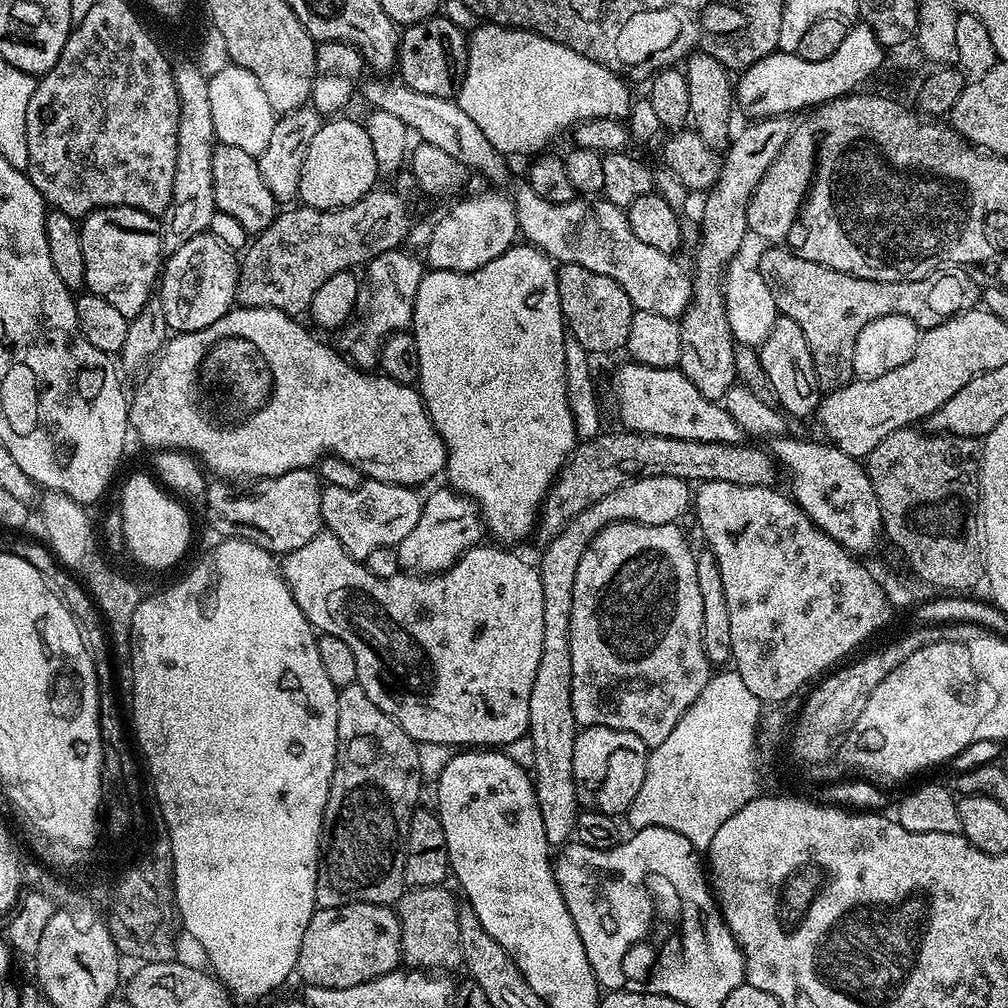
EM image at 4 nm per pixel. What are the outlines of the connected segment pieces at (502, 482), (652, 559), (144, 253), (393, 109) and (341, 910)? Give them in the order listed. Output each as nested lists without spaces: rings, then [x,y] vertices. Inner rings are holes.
[[[517,242],[511,248],[507,248],[501,256],[494,258],[494,262],[486,262],[486,266],[473,272],[425,271],[416,291],[416,301],[412,311],[410,331],[418,346],[418,370],[420,371],[418,391],[424,400],[430,422],[442,438],[444,449],[448,451],[446,477],[448,476],[449,481],[447,480],[447,483],[455,491],[468,496],[476,503],[485,529],[489,533],[493,532],[500,539],[497,541],[508,546],[512,546],[515,540],[522,539],[527,532],[529,535],[535,529],[544,496],[578,444],[574,418],[570,414],[570,406],[566,398],[566,354],[564,353],[566,325],[558,298],[556,269],[557,265],[551,256],[527,242]]]
[[[617,522],[607,524],[588,543],[588,549],[578,562],[578,574],[574,578],[574,610],[570,614],[570,666],[572,667],[572,705],[577,725],[589,728],[597,724],[614,730],[626,730],[638,734],[650,750],[662,746],[667,735],[684,711],[702,694],[710,675],[710,665],[702,646],[702,594],[698,590],[696,552],[688,545],[679,523],[650,526]]]
[[[99,208],[88,213],[80,224],[82,258],[86,261],[84,283],[87,291],[98,298],[106,298],[106,302],[113,304],[123,316],[131,318],[142,314],[148,301],[153,299],[154,289],[162,276],[162,261],[166,253],[161,232],[161,221],[137,208]]]
[[[372,78],[365,79],[359,85],[358,92],[364,100],[375,110],[386,110],[386,114],[394,114],[402,118],[402,122],[413,133],[420,135],[419,139],[425,144],[438,146],[438,150],[446,150],[463,164],[467,164],[473,173],[481,172],[488,180],[493,180],[493,185],[500,186],[508,176],[508,164],[503,152],[498,151],[486,138],[482,130],[471,120],[468,114],[452,98],[434,98],[430,94],[418,94],[418,90],[407,88],[399,79]]]
[[[347,904],[337,908],[316,908],[302,934],[302,946],[298,950],[296,972],[308,986],[345,988],[358,986],[358,982],[373,980],[401,967],[400,920],[386,904]]]

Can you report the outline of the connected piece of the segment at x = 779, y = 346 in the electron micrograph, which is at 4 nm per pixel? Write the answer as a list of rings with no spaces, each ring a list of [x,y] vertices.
[[[777,315],[770,334],[766,334],[766,338],[758,346],[758,355],[760,357],[760,367],[764,370],[767,387],[769,389],[772,387],[776,391],[777,398],[780,399],[778,401],[779,407],[790,416],[791,414],[794,416],[808,416],[811,412],[813,415],[817,411],[822,396],[818,391],[816,382],[814,358],[810,346],[806,342],[806,334],[802,332],[802,326],[798,326],[798,322],[794,322],[794,318]]]

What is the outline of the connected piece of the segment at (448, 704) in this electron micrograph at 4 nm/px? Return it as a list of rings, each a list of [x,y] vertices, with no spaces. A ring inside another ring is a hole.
[[[322,530],[317,536],[310,538],[310,542],[306,542],[304,546],[298,546],[293,552],[283,553],[282,559],[279,561],[278,567],[280,574],[284,577],[284,581],[290,590],[290,594],[294,598],[294,602],[298,602],[298,610],[302,610],[302,614],[307,618],[308,623],[312,625],[317,633],[325,636],[333,636],[342,642],[346,642],[346,646],[350,646],[351,652],[354,653],[354,658],[358,662],[358,674],[356,675],[356,679],[362,686],[362,690],[366,690],[370,702],[374,702],[374,706],[378,706],[378,710],[382,710],[390,718],[394,718],[394,722],[398,722],[398,726],[402,726],[402,730],[406,730],[406,734],[410,734],[410,738],[415,740],[417,745],[447,744],[449,746],[507,746],[510,741],[522,738],[528,731],[528,723],[530,722],[530,689],[534,687],[534,674],[538,674],[538,662],[542,659],[542,578],[540,577],[539,567],[537,567],[533,561],[531,564],[530,561],[523,560],[520,556],[515,556],[515,554],[512,553],[512,550],[509,550],[507,547],[484,547],[485,546],[477,546],[468,549],[460,559],[453,562],[444,572],[437,572],[435,574],[401,574],[399,576],[391,576],[390,578],[378,578],[374,574],[370,574],[370,570],[363,562],[355,560],[353,556],[344,549],[342,542],[338,542],[338,538],[334,533]]]

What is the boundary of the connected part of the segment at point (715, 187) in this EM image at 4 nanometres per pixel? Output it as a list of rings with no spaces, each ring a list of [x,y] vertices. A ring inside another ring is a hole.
[[[767,116],[764,120],[753,119],[748,122],[744,129],[733,135],[726,151],[722,156],[716,174],[716,183],[712,185],[708,196],[704,200],[704,209],[700,212],[700,245],[696,248],[696,273],[691,273],[692,303],[687,311],[679,319],[680,333],[682,334],[682,358],[678,365],[680,373],[690,382],[694,382],[698,394],[717,402],[723,401],[725,394],[731,390],[732,385],[737,383],[738,373],[736,370],[736,348],[732,331],[728,326],[726,310],[724,309],[724,289],[722,287],[723,274],[726,265],[737,259],[740,247],[744,244],[744,235],[750,232],[748,222],[748,201],[756,192],[758,182],[766,174],[766,170],[778,158],[778,154],[786,146],[794,127],[793,121],[788,116]]]

